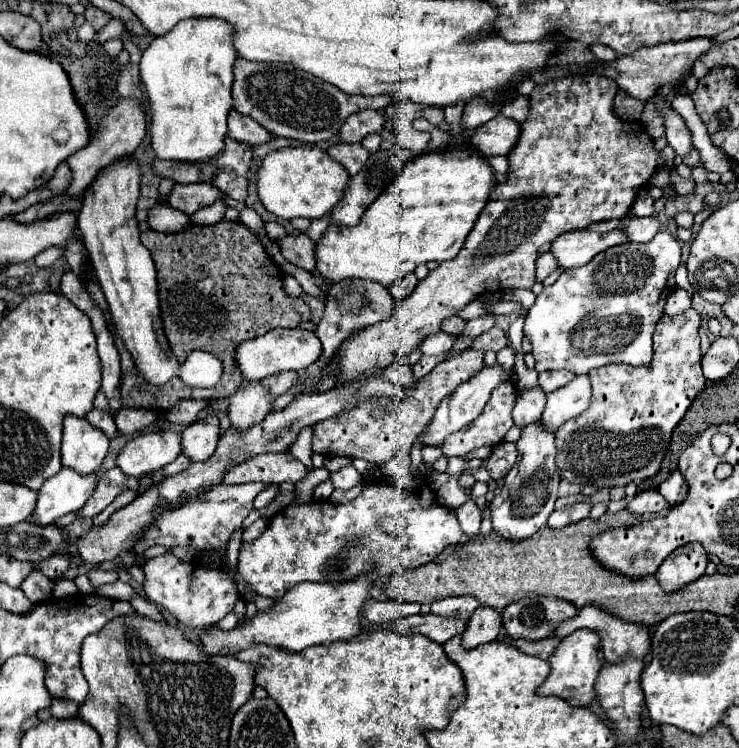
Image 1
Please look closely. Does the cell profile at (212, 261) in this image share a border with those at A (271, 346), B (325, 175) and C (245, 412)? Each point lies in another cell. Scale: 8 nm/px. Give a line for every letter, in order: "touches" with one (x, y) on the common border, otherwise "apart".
A: touches (253, 338)
B: apart
C: touches (235, 391)

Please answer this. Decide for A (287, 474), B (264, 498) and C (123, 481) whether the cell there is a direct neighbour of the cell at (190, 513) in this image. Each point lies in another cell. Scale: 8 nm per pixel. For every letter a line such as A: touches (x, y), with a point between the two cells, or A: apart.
A: touches (245, 482)
B: touches (257, 494)
C: apart

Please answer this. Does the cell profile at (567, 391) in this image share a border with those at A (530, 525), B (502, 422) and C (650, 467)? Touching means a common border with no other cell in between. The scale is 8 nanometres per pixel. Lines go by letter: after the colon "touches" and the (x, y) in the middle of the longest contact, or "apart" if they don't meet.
A: touches (545, 427)
B: apart
C: touches (585, 409)

